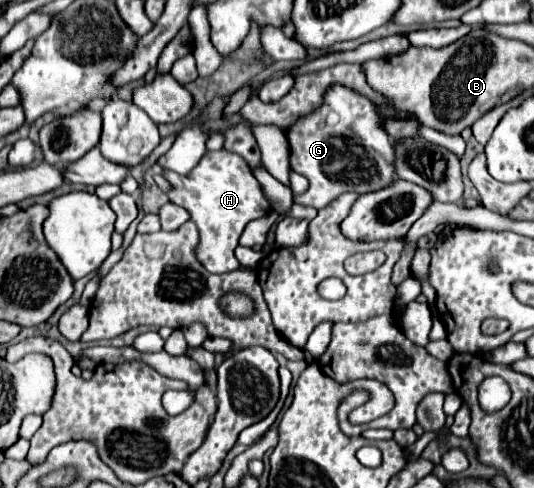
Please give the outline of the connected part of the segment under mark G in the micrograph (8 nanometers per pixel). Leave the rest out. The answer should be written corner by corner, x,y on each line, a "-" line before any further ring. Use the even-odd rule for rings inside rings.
332,86
326,92
322,110
300,118
288,128
286,138
290,142
290,168
310,182
310,188
302,196
294,196
294,202
320,210
340,194
376,192
398,180
396,152
382,128
376,106
370,106
368,98
344,86

